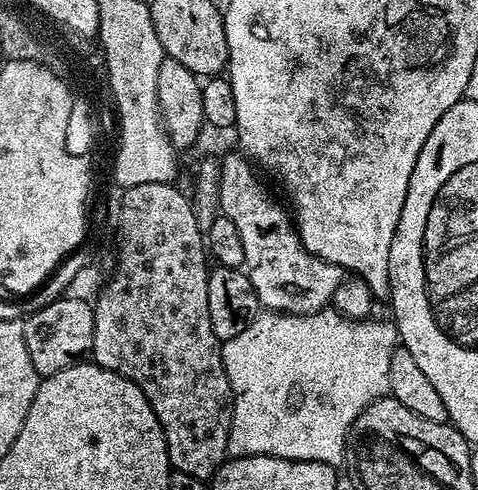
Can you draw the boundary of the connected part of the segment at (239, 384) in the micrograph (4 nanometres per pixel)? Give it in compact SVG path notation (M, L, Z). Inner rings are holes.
M333 308L314 314L262 312L248 323L244 332L221 343L222 366L226 369L232 399L227 455L308 460L337 467L338 461L343 461L346 436L356 416L377 398L390 394L388 360L400 339L393 321L374 321L345 318Z

